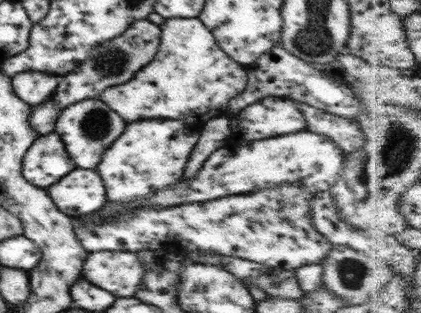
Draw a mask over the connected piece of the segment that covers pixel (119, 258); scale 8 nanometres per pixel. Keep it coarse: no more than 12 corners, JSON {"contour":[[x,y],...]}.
{"contour":[[96,251],[82,277],[134,297],[144,275],[130,251]]}

